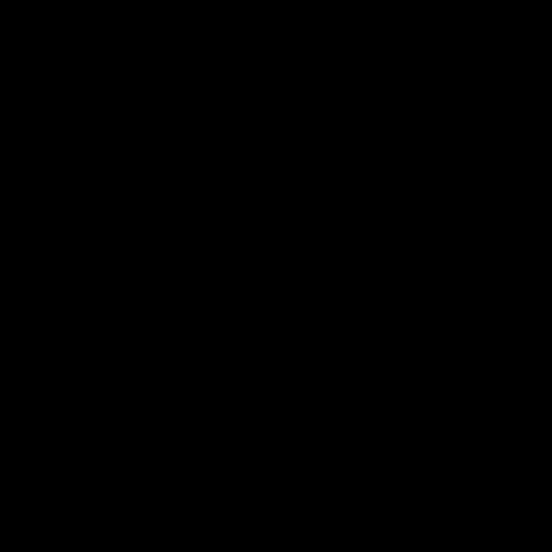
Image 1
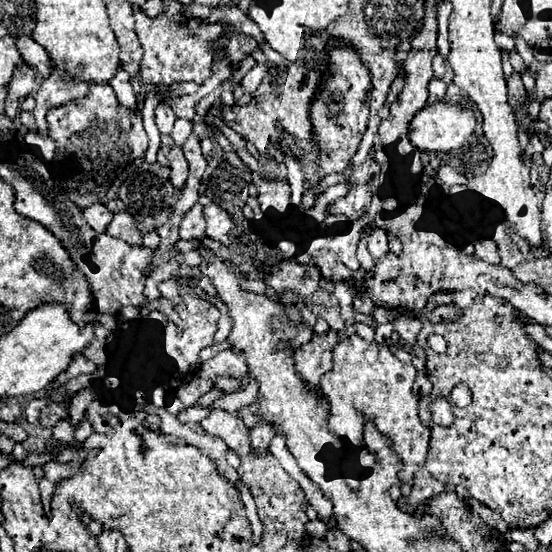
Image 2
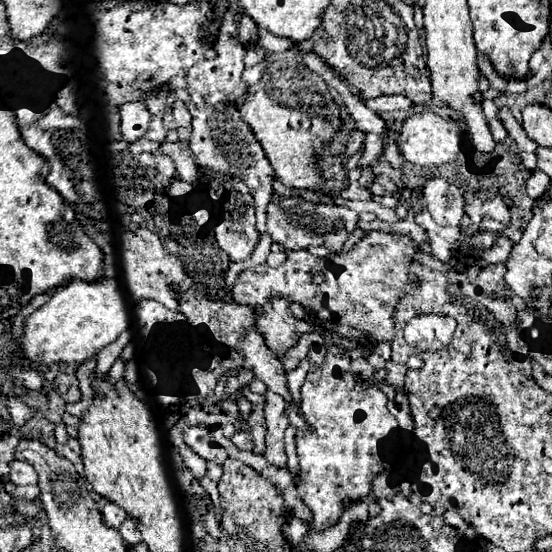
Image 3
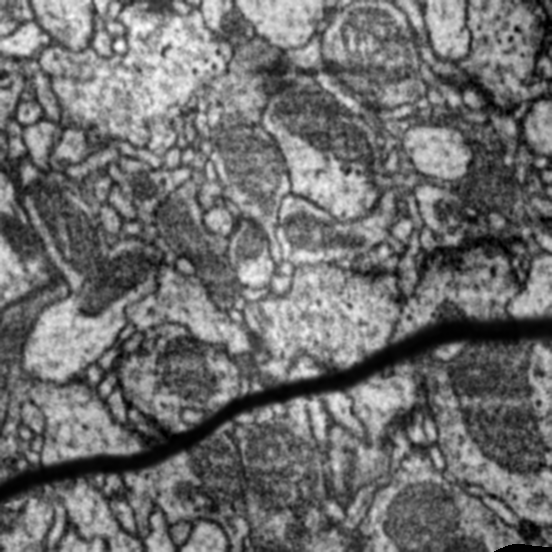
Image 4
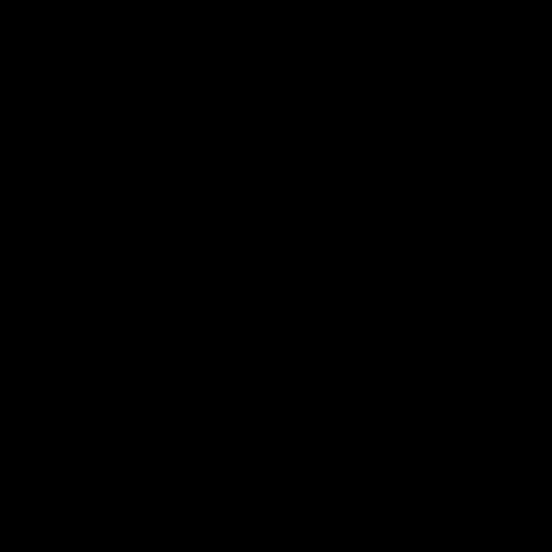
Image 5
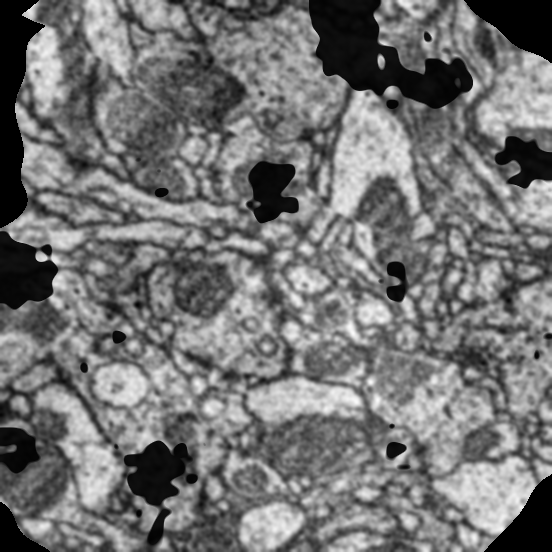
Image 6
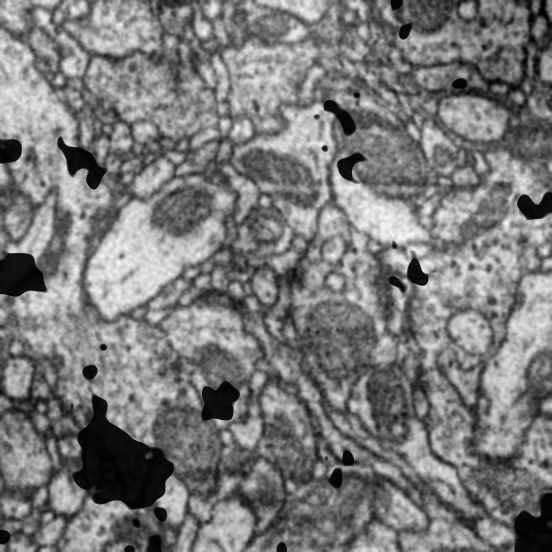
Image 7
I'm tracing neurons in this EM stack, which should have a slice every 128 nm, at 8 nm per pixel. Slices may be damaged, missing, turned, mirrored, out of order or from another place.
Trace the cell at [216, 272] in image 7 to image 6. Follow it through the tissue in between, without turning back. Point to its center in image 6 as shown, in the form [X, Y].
[352, 259]

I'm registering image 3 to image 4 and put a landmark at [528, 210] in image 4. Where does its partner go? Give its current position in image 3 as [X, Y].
[529, 183]

